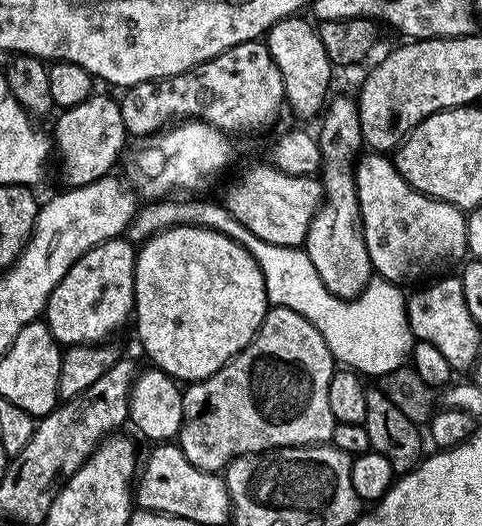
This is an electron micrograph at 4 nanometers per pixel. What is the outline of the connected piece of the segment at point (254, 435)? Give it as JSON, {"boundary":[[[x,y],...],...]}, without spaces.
{"boundary":[[[269,306],[268,311],[264,314],[264,323],[260,326],[260,330],[225,367],[218,369],[218,373],[205,379],[197,379],[196,382],[187,384],[183,388],[182,425],[180,426],[178,445],[182,449],[182,453],[186,453],[186,461],[190,461],[190,465],[194,465],[200,471],[220,473],[239,455],[254,456],[266,451],[277,451],[280,447],[310,447],[327,444],[331,440],[337,424],[334,413],[330,413],[330,377],[333,370],[334,360],[326,341],[322,341],[322,333],[318,333],[318,329],[314,329],[314,325],[310,325],[310,321],[306,321],[306,317],[294,313],[294,309]]]}

